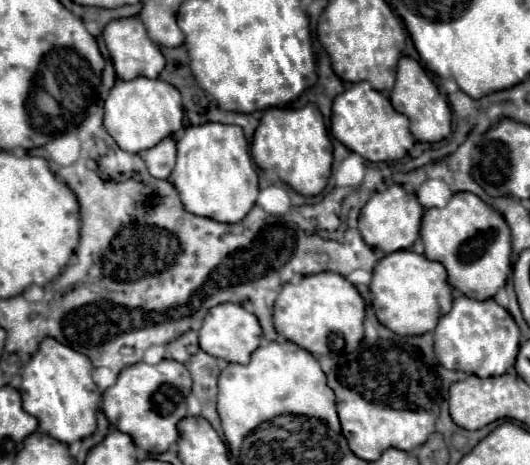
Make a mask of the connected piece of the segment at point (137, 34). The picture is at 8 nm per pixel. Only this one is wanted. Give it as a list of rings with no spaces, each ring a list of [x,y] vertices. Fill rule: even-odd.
[[[137,17],[111,21],[103,31],[103,39],[105,39],[105,45],[109,49],[109,55],[111,55],[111,61],[113,61],[113,67],[115,67],[115,73],[117,73],[119,79],[139,77],[141,75],[141,65],[143,65],[143,75],[155,79],[155,77],[159,77],[159,73],[165,67],[165,57],[161,53],[159,45],[155,45],[147,37],[147,31],[145,31],[145,27],[141,25],[141,21]]]

